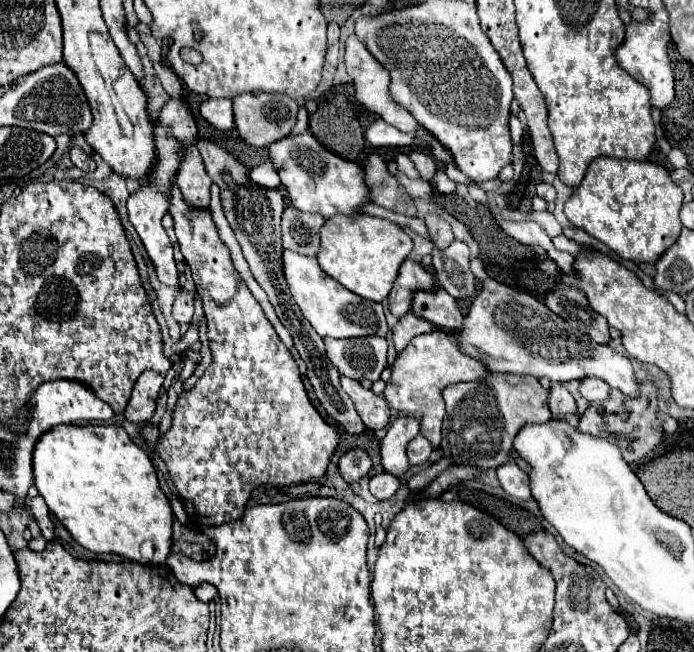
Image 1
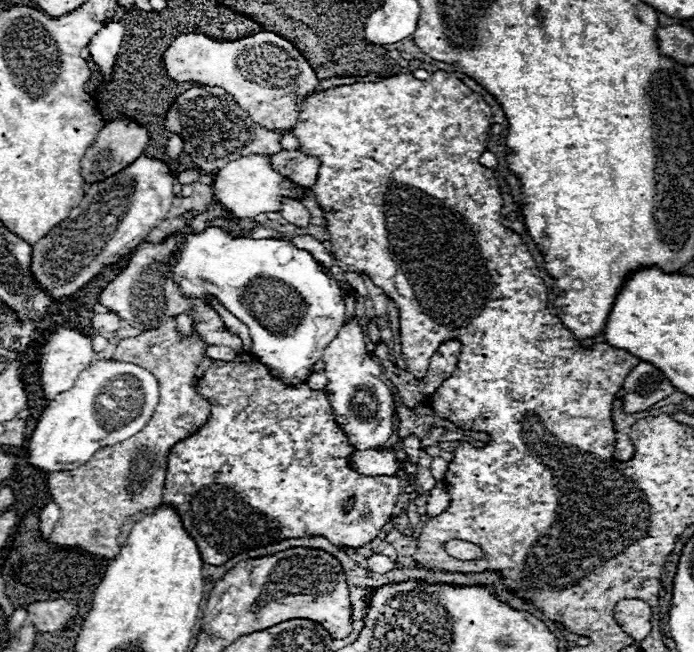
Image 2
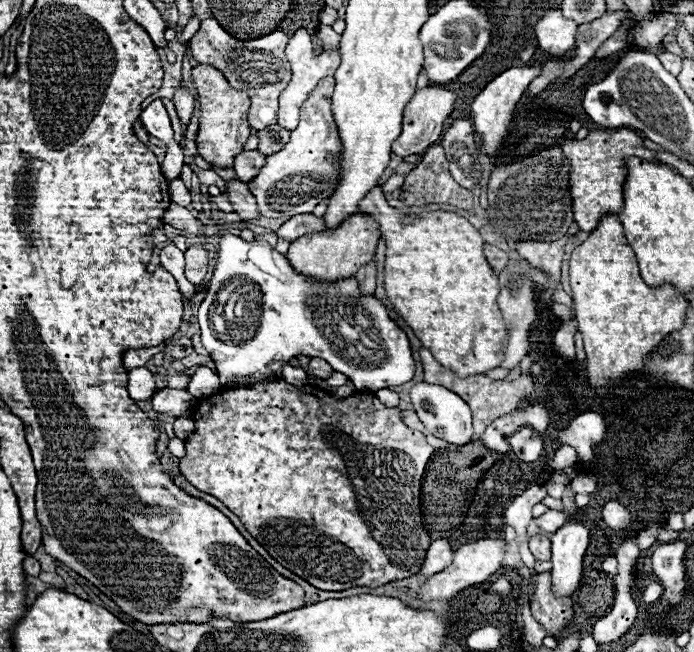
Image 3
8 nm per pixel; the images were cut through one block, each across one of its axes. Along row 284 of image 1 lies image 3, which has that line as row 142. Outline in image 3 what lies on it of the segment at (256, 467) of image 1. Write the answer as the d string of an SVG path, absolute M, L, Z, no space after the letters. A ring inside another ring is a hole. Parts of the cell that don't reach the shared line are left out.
M198 64L196 68L192 68L192 80L200 100L200 130L196 136L198 154L210 166L232 168L234 156L238 156L238 152L244 152L244 144L250 138L248 124L250 96L246 96L242 90L232 88L224 74L210 64Z

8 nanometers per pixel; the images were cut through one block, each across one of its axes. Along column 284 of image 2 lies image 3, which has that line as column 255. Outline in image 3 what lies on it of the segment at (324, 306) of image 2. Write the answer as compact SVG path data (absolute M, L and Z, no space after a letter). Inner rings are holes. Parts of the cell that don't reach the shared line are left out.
M224 234L220 238L214 276L208 284L206 298L198 308L202 344L216 364L216 372L222 380L220 388L246 386L242 384L246 380L280 380L282 368L268 366L274 362L286 364L300 354L308 358L324 358L336 372L346 374L362 392L376 392L380 388L410 382L416 366L408 336L390 318L388 308L374 294L360 296L358 302L362 304L364 312L372 316L382 350L364 358L354 346L338 340L338 302L342 302L344 296L354 296L358 292L360 288L356 276L330 284L316 278L310 280L308 276L296 272L288 258L268 242L244 242L240 236ZM236 304L238 320L234 314Z

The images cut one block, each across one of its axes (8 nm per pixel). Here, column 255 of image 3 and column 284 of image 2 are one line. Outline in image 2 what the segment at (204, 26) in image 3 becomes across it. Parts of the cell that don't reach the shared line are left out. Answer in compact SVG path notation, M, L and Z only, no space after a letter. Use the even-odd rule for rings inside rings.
M266 30L256 32L254 36L234 40L234 42L214 40L214 38L208 38L208 36L198 34L198 32L180 34L164 50L162 64L164 64L166 76L174 82L196 82L198 86L224 88L228 94L234 96L236 102L240 102L240 106L248 112L248 116L252 114L252 120L256 120L256 124L260 124L264 128L290 130L296 124L296 118L298 118L298 112L294 108L296 98L306 96L308 92L316 90L316 86L318 86L318 78L316 78L312 66L298 52L298 48L292 46L288 40L284 40L282 36L278 36L274 32L266 32Z

